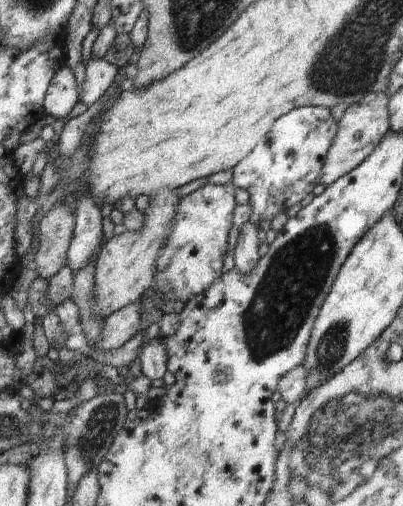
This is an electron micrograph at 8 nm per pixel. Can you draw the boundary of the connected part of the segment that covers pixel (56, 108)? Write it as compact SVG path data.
M68 66L55 73L48 86L43 108L55 119L66 118L79 102L79 89L73 72Z

